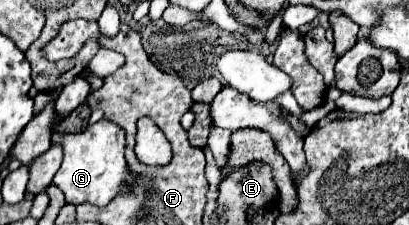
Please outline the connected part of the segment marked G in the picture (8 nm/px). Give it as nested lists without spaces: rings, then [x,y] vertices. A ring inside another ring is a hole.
[[[101,119],[97,127],[87,127],[79,135],[55,133],[53,143],[63,145],[63,163],[55,173],[53,183],[63,191],[67,203],[91,203],[105,207],[111,199],[127,191],[127,187],[135,191],[135,187],[141,183],[141,177],[133,175],[125,161],[125,131],[108,119]]]

